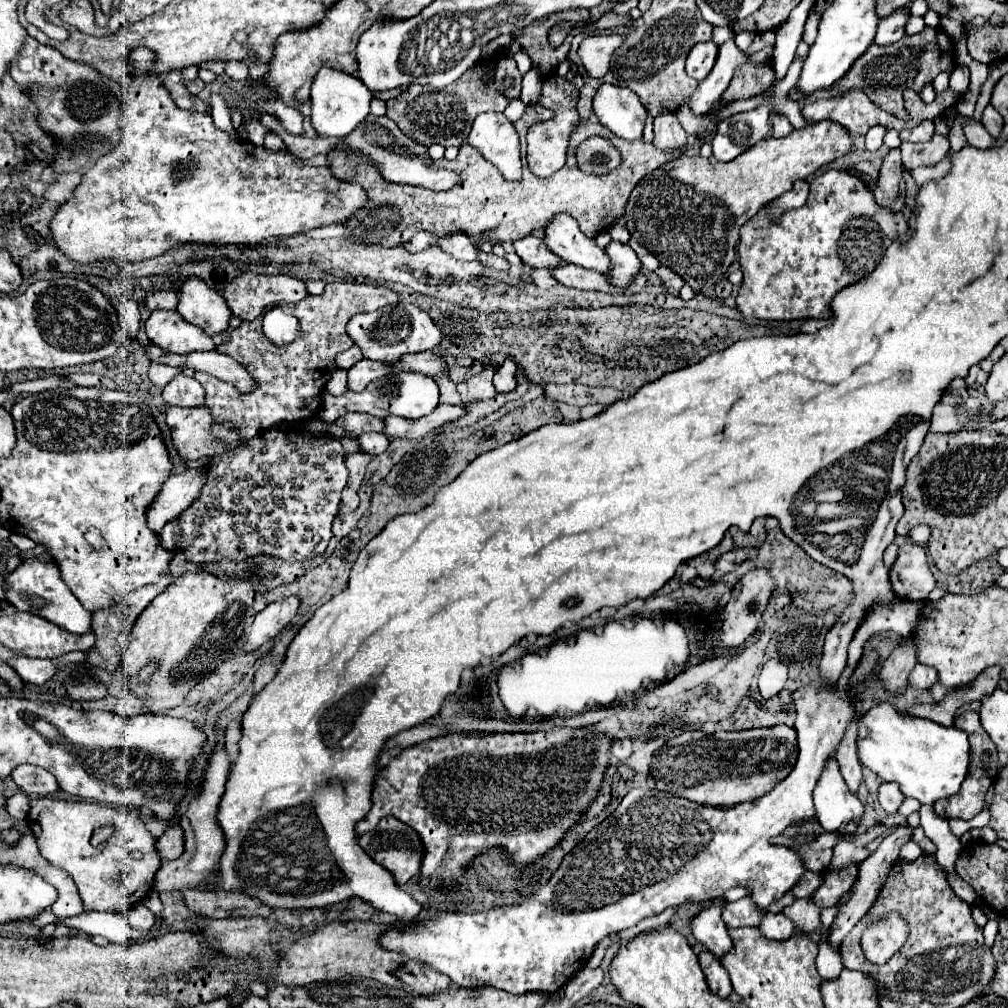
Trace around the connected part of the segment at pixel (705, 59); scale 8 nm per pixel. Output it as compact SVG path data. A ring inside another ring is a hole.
M700 42L690 50L686 58L686 72L696 80L704 80L714 66L716 54L718 54L718 46L714 42Z

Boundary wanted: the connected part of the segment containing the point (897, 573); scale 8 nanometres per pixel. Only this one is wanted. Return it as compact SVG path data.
M904 544L898 552L894 566L890 568L890 582L894 594L902 600L922 602L936 588L936 580L930 572L928 558L922 546Z

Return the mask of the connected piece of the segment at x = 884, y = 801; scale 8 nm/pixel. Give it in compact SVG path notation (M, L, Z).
M882 782L878 788L878 800L880 800L880 806L886 810L886 814L896 814L904 802L904 794L898 784Z

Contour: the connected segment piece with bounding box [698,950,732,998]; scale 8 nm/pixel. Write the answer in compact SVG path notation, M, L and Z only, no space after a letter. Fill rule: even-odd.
M708 950L700 952L698 960L700 960L700 968L706 974L710 990L714 994L718 994L720 998L728 998L728 994L732 992L732 982L730 982L730 976L728 976L726 968L722 966L722 962Z

